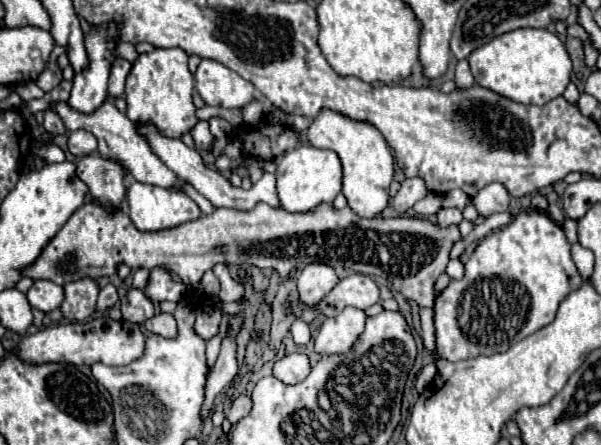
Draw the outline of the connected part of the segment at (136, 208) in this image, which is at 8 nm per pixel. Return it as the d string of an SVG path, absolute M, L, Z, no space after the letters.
M135 182L127 192L129 218L139 230L165 230L203 216L201 208L181 192Z

